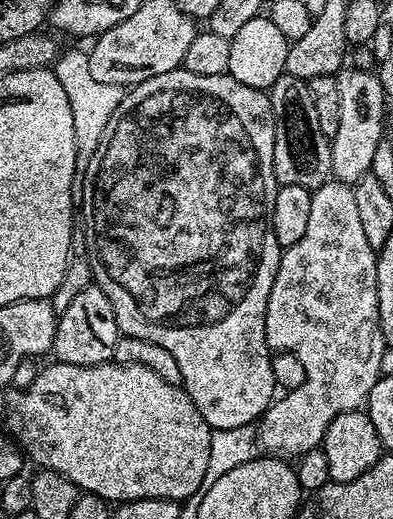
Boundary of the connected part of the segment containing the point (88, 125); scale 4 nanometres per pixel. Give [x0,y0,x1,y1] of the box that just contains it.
[53,48,125,202]

